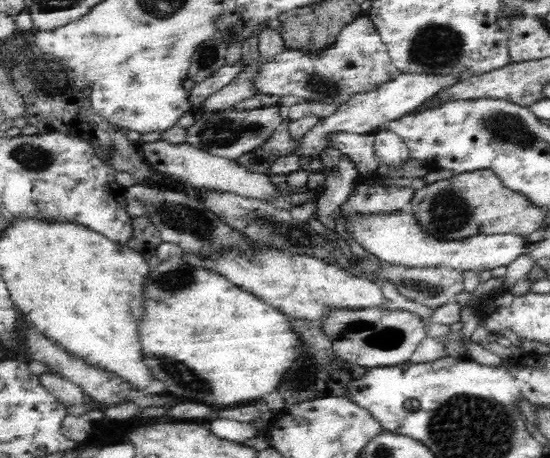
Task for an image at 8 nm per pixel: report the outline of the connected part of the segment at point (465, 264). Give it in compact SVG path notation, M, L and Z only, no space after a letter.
M408 213L392 216L373 216L372 218L344 219L347 232L364 250L375 255L385 265L400 265L406 268L448 267L462 273L481 272L508 266L520 257L530 253L528 237L514 234L476 235L469 239L440 242L420 230L414 215Z

